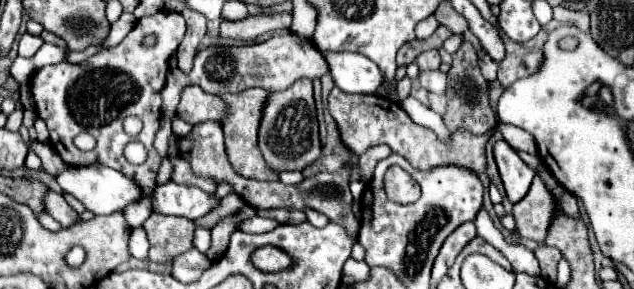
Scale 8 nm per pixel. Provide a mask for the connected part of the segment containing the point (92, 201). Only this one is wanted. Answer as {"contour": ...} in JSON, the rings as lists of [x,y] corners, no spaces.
{"contour":[[[76,167],[76,169],[68,169],[64,173],[58,175],[58,185],[72,193],[78,201],[82,201],[86,205],[88,211],[96,213],[96,215],[106,215],[106,213],[114,213],[116,207],[114,205],[122,205],[122,209],[130,203],[134,203],[138,197],[142,197],[142,187],[138,187],[138,183],[134,183],[134,177],[124,175],[122,171],[110,169],[110,167]]]}

